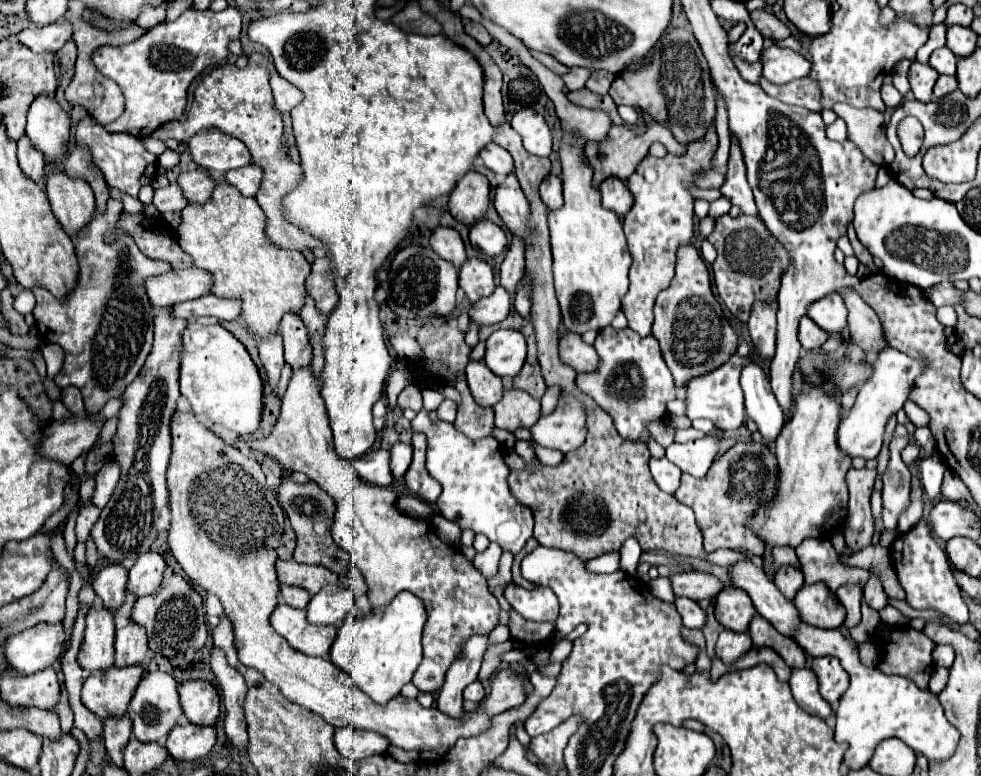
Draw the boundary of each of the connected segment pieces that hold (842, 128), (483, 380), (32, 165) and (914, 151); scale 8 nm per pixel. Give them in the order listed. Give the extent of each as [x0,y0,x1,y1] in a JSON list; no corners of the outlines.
[[828,119,846,141],[466,361,502,407],[18,137,44,183],[898,116,924,157]]

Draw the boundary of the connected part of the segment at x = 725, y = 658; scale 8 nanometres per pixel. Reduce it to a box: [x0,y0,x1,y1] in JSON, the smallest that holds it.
[716,631,752,667]

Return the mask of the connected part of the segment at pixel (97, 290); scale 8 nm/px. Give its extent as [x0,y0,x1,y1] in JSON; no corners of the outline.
[34,201,172,415]

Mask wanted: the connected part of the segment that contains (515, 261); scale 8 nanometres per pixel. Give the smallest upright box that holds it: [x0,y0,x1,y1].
[500,237,524,295]

